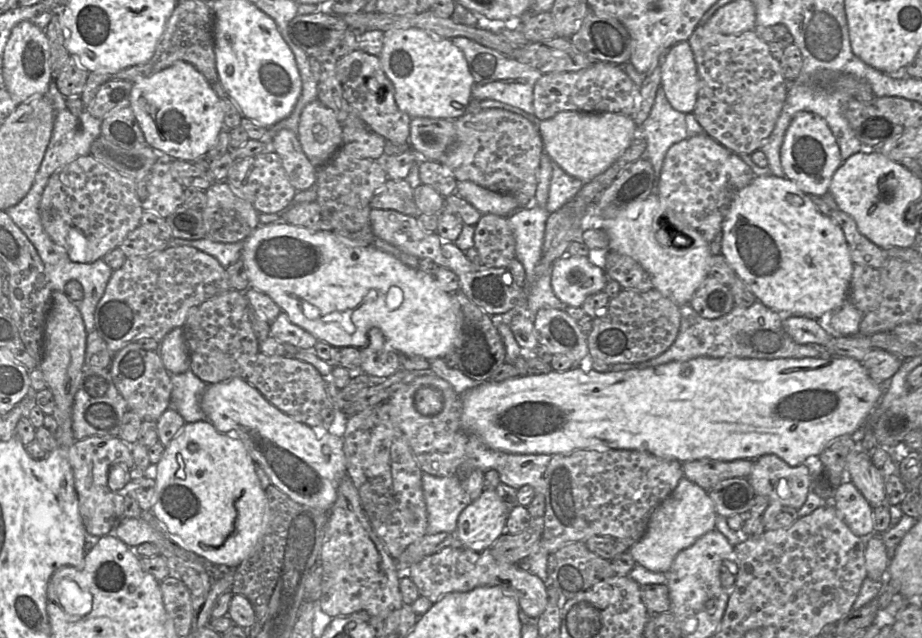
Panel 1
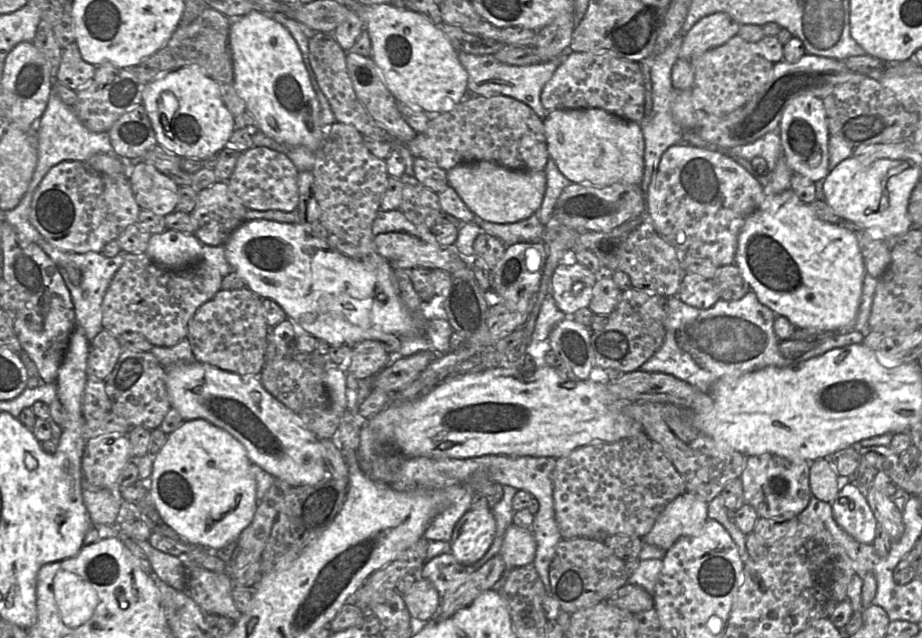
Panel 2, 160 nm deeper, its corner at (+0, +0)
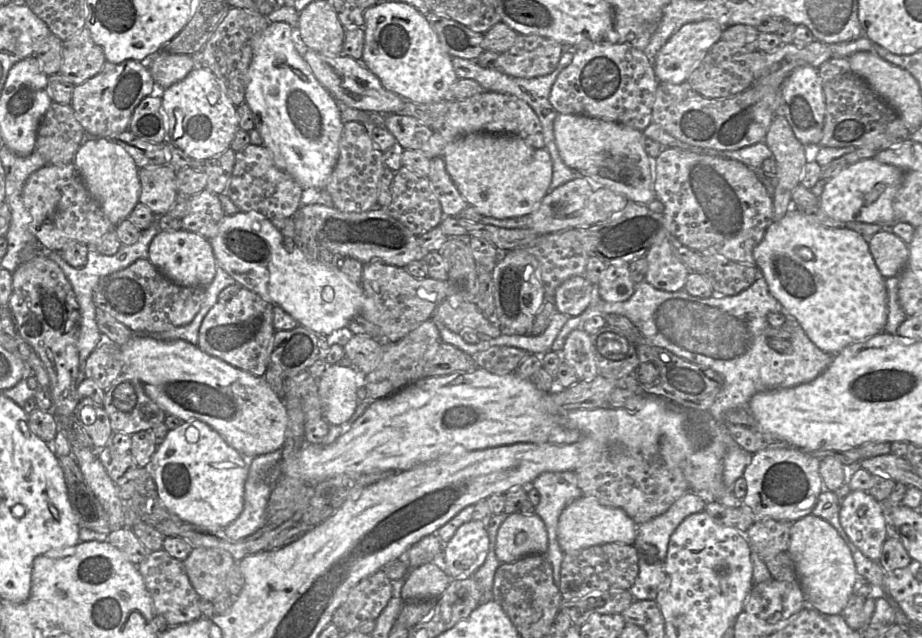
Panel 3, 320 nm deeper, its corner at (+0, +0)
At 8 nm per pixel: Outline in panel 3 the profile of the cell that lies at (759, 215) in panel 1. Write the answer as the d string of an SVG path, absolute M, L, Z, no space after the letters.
M793 207L789 209L782 219L773 221L773 223L767 228L762 241L753 250L753 256L756 267L767 282L770 294L780 302L785 313L788 316L793 317L799 323L808 338L823 352L836 355L847 346L866 341L883 332L888 317L888 296L885 286L885 278L881 275L873 256L871 255L869 242L860 233L847 228L822 226L814 221L810 221L799 210Z

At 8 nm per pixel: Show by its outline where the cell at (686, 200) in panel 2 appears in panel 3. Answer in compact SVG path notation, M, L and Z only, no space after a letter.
M663 148L653 167L656 199L664 205L666 228L675 243L698 253L711 252L735 262L756 265L753 250L773 223L774 215L772 199L752 168L729 158L696 154L680 148Z

